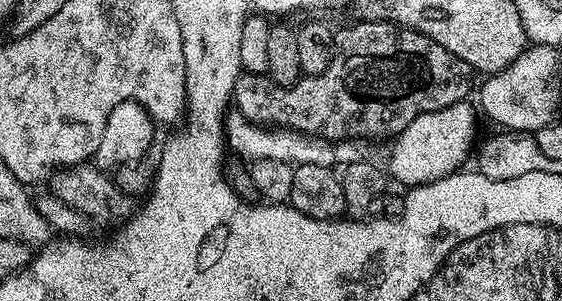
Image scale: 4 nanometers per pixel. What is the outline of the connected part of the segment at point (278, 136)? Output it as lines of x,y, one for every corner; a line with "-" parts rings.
234,111
227,116
224,126
226,143
229,152
239,153
247,163
256,161
283,161
289,165
303,165
304,163
320,163
331,167
345,167
363,160
367,156
365,144
354,139
344,141
323,141
321,137
307,137
305,133
298,133
295,129
266,128
253,125
241,113

